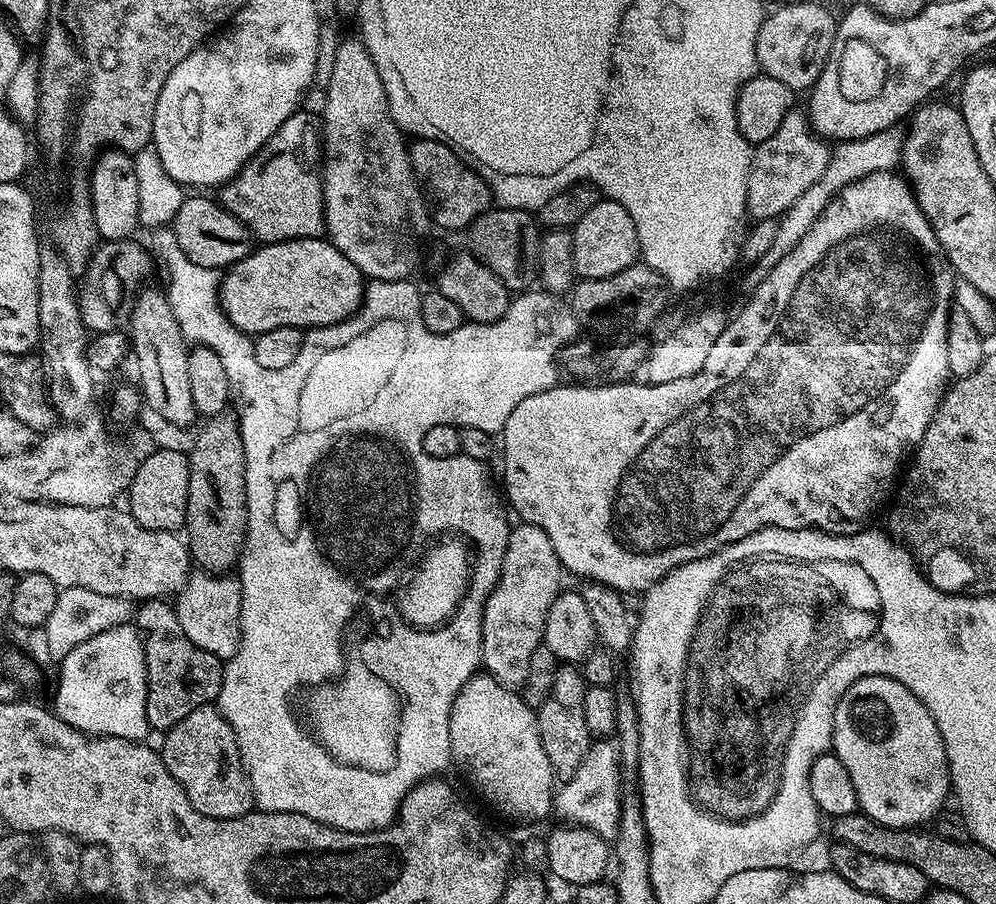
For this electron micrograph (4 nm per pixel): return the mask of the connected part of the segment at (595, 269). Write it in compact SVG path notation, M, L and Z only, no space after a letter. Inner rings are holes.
M600 198L571 229L571 234L574 242L574 270L579 279L610 278L618 274L618 270L626 270L641 259L634 218L630 218L630 214L626 214L626 210L613 200Z

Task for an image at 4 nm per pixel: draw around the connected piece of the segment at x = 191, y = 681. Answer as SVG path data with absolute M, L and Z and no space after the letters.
M167 599L143 601L135 609L134 624L143 637L145 670L148 677L146 718L149 729L173 728L190 710L211 704L220 692L222 661L214 654L206 654L182 631L176 609Z

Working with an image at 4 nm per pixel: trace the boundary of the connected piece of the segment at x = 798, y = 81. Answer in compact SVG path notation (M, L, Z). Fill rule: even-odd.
M788 4L777 12L769 11L760 24L756 39L756 56L762 56L761 64L766 64L766 70L770 70L770 78L778 78L782 86L790 86L793 90L800 90L804 83L814 82L822 74L822 70L828 61L828 55L832 49L832 43L836 37L837 17L831 16L820 4Z

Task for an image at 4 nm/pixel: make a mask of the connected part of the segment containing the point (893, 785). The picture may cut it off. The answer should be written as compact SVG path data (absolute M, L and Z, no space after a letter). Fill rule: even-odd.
M864 676L854 682L837 702L833 718L831 751L846 766L850 782L858 794L859 811L874 822L891 828L920 828L940 812L940 807L950 800L952 779L948 773L946 746L942 734L926 706L894 678Z

